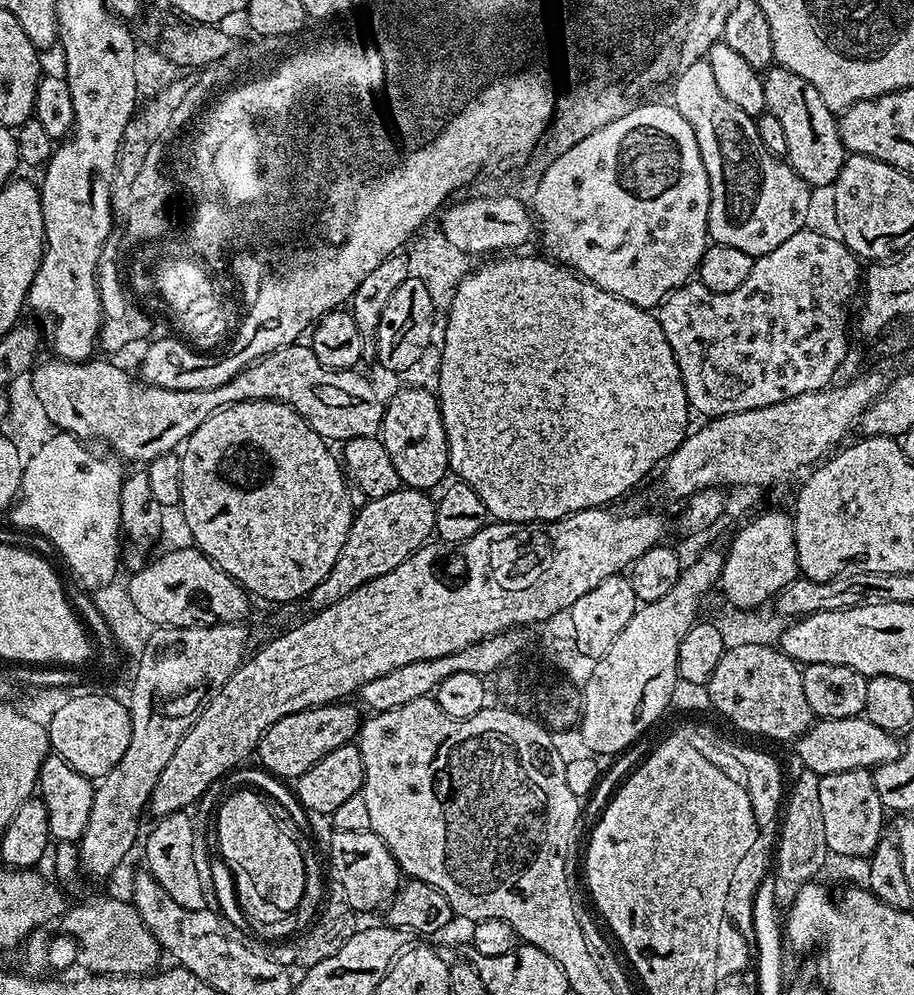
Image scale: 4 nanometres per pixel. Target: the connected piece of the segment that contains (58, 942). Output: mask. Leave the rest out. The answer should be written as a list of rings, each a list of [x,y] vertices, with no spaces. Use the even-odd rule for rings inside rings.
[[[92,900],[89,904],[65,907],[59,916],[47,920],[28,935],[19,949],[19,971],[25,976],[44,978],[49,973],[67,973],[64,972],[67,968],[77,964],[84,968],[80,970],[105,976],[151,973],[162,957],[162,949],[146,922],[142,922],[135,904],[124,900]]]

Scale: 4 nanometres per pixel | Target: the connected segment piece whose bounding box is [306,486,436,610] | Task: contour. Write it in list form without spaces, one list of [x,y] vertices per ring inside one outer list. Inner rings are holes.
[[[402,486],[394,494],[383,498],[367,499],[361,509],[354,512],[350,534],[342,546],[342,554],[334,562],[330,574],[306,597],[309,609],[319,610],[338,603],[358,586],[370,583],[382,574],[390,574],[394,566],[402,566],[410,554],[433,539],[436,531],[436,500],[427,491]]]

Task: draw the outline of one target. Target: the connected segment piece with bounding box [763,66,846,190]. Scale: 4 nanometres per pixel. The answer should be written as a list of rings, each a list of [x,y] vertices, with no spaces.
[[[769,67],[763,82],[764,107],[767,115],[782,122],[788,151],[786,159],[790,167],[813,189],[835,185],[846,159],[837,113],[830,111],[826,102],[822,102],[822,94],[818,94],[813,84],[808,84],[802,74],[794,74],[788,68]]]

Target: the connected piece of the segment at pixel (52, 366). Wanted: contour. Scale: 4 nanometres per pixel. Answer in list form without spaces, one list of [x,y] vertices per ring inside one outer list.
[[[297,342],[287,344],[261,360],[256,360],[246,370],[234,374],[230,382],[222,386],[214,386],[210,390],[170,390],[159,388],[157,384],[145,386],[135,375],[123,372],[116,364],[108,360],[89,359],[87,362],[70,361],[51,358],[45,364],[37,363],[31,369],[33,390],[35,397],[42,402],[50,422],[55,424],[59,431],[78,440],[93,442],[101,440],[105,449],[111,450],[121,461],[143,460],[149,462],[160,455],[175,453],[184,441],[206,422],[218,410],[243,400],[277,400],[286,406],[295,408],[296,412],[319,435],[329,442],[343,442],[350,438],[374,436],[380,431],[380,424],[384,421],[385,401],[380,400],[376,388],[364,376],[359,376],[359,371],[346,368],[327,368],[318,362],[314,350],[307,343]]]

